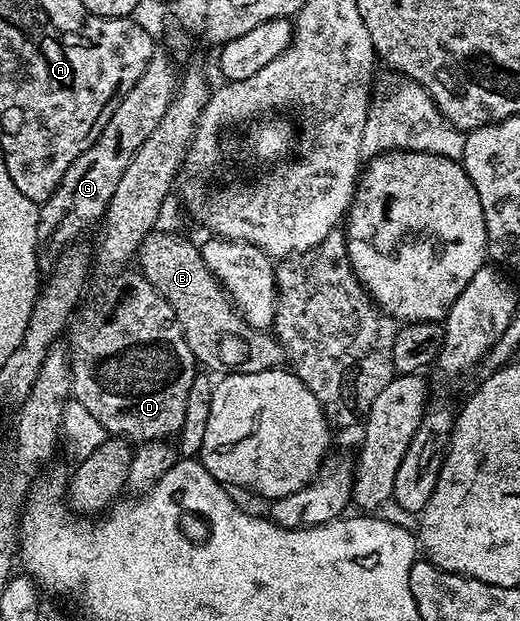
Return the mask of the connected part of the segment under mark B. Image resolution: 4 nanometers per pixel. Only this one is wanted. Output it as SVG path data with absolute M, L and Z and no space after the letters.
M154 231L143 239L135 254L141 276L171 303L175 319L191 347L198 366L218 369L224 375L234 371L267 371L286 360L285 348L272 332L253 329L242 318L220 279L203 263L200 248L173 233Z

